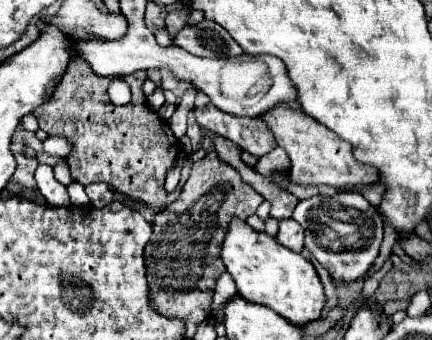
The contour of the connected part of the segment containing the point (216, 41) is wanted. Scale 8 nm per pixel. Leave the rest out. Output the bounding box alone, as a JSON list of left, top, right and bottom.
[155,19,243,59]

